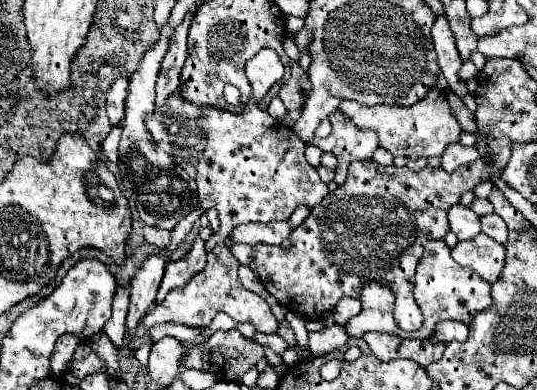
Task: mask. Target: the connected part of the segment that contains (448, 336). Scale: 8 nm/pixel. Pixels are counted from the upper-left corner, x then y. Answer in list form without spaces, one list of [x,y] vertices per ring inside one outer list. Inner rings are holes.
[[[440,322],[436,326],[436,334],[434,336],[440,342],[450,342],[450,340],[462,342],[468,336],[468,326],[460,324],[460,322]]]

